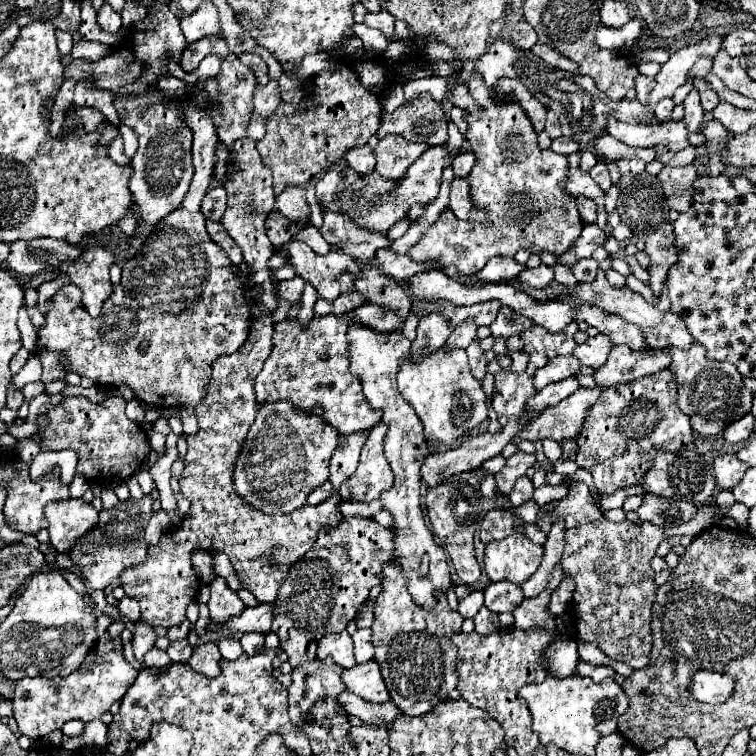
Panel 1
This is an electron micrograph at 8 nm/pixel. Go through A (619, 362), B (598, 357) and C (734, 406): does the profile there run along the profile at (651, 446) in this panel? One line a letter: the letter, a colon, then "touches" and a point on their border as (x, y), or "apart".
A: touches (636, 379)
B: apart
C: touches (677, 401)

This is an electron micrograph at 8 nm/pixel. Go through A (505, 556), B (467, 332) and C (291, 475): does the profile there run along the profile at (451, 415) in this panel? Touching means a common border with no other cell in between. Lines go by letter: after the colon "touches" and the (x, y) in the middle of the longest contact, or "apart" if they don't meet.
A: apart
B: touches (452, 349)
C: apart

